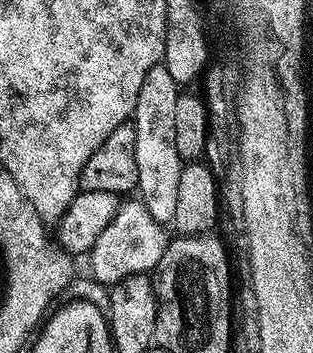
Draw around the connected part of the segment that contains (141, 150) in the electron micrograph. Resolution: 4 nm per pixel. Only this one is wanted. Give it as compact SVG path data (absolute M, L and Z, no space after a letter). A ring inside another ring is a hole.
M165 64L153 66L137 93L136 109L132 116L138 197L155 222L161 225L171 224L175 217L177 186L180 185L180 173L184 162L176 150L174 131L174 111L179 94L180 85L172 80Z

